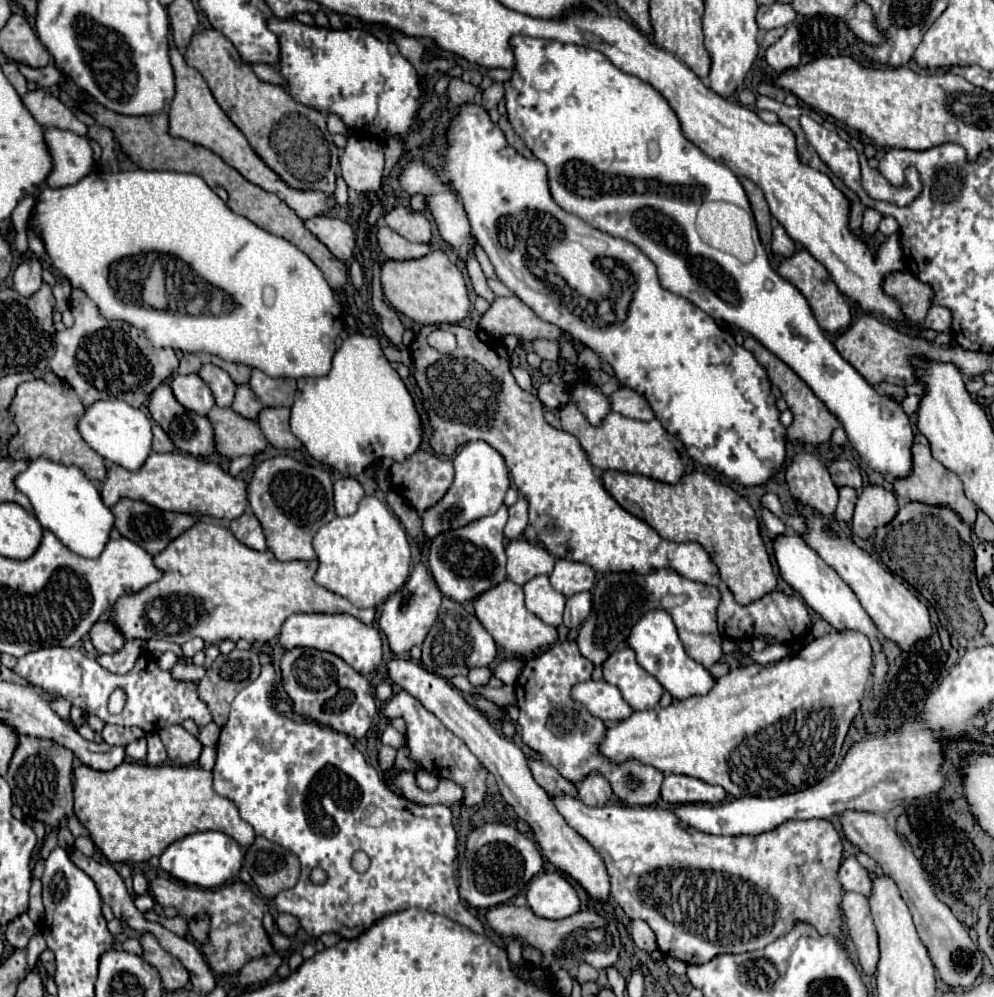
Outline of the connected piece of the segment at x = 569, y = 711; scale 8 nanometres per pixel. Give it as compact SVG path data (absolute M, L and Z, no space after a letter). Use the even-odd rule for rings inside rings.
M563 640L547 648L543 654L529 658L515 682L515 694L519 698L519 720L523 742L539 752L543 760L547 760L565 780L577 784L589 774L599 772L603 774L613 792L631 806L651 806L659 798L661 784L663 784L663 772L647 766L639 760L625 760L625 762L613 762L611 758L603 756L601 744L605 740L607 726L601 718L595 718L585 706L575 702L571 698L573 686L579 682L591 680L593 664L587 660L581 652L575 640ZM625 778L637 778L641 782L639 790L629 790L625 786Z

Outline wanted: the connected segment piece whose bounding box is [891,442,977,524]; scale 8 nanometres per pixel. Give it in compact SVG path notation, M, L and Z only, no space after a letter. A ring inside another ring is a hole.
M919 442L913 444L911 448L911 462L913 462L913 468L909 472L909 476L905 478L893 478L893 488L897 494L901 496L907 496L909 500L917 500L917 502L927 502L927 504L937 504L937 506L951 506L961 518L963 522L967 524L973 524L975 518L977 518L977 506L965 496L963 492L963 484L961 480L951 472L947 470L941 462L937 462L933 456L931 456L931 450L929 446L923 446Z

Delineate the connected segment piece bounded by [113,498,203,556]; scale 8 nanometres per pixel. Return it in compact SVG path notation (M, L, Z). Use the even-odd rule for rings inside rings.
M123 498L119 504L113 506L113 516L115 516L115 528L119 530L119 534L133 540L139 546L143 546L153 556L161 554L175 538L179 538L185 530L189 530L193 524L197 524L203 518L201 514L165 512L147 502L137 502L137 500L129 500L129 498Z

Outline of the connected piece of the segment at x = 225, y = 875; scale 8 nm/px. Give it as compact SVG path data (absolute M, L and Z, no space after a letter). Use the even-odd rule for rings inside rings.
M195 832L189 834L177 842L173 842L163 854L161 854L161 868L169 872L173 878L199 886L199 888L215 888L225 884L227 880L235 878L243 864L243 852L239 844L223 834L223 832Z

